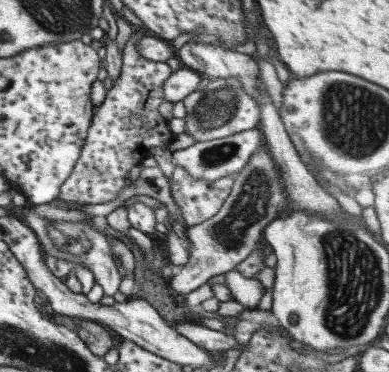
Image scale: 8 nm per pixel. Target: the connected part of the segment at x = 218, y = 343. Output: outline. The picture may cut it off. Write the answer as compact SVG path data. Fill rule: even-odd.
M188 321L176 323L173 329L178 334L184 335L184 338L187 338L192 344L204 348L207 351L226 351L230 350L230 348L238 347L241 352L245 347L245 344L237 345L233 335L226 335L222 333L222 331L208 329L202 325L197 325Z

